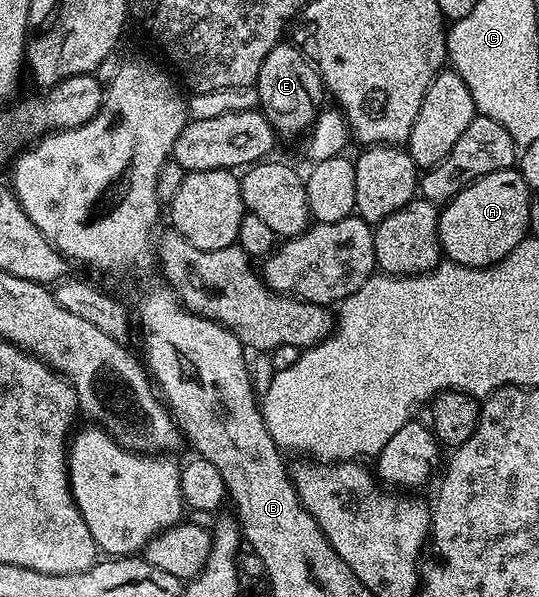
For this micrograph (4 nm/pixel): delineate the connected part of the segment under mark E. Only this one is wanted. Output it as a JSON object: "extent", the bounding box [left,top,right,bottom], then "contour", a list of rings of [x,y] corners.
{"extent":[253,42,325,139],"contour":[[[280,42],[273,46],[273,50],[269,50],[269,54],[265,54],[265,62],[261,62],[259,79],[253,85],[259,91],[259,108],[276,135],[282,139],[304,135],[324,107],[323,96],[325,100],[325,89],[319,76],[319,69],[302,47],[295,45],[294,48],[287,43]]]}

